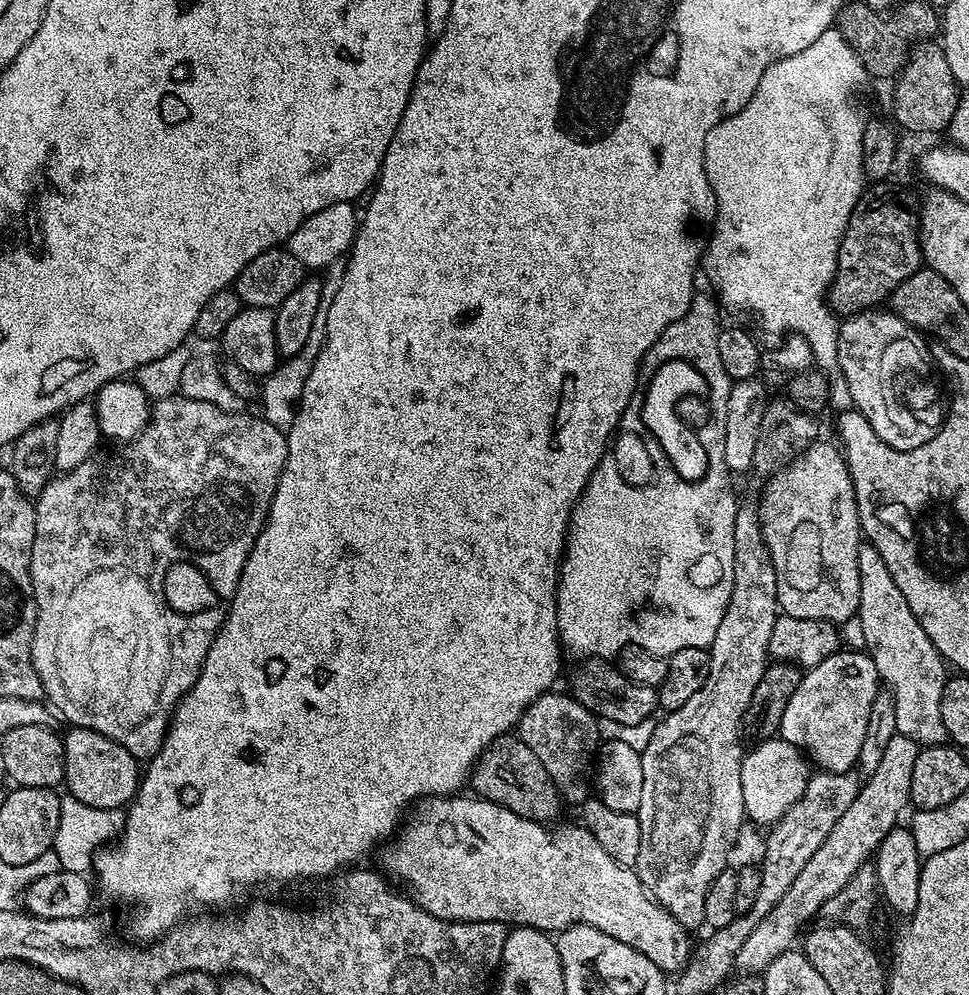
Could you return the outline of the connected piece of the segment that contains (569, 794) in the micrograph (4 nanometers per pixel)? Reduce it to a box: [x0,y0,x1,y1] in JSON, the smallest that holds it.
[518,690,601,806]

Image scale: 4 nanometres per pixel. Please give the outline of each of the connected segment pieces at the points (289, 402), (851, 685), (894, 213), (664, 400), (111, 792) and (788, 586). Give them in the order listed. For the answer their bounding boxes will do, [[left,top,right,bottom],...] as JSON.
[[260,257,347,433],[778,650,881,772],[827,182,922,318],[640,360,708,481],[63,727,142,808],[758,439,862,626]]

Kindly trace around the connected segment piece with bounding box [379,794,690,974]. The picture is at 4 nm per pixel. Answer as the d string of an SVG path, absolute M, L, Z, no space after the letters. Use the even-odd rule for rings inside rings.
M465 794L429 796L419 801L414 808L416 813L414 813L412 817L409 815L407 819L403 821L402 827L383 845L382 851L379 853L379 856L381 855L381 866L379 865L379 867L383 869L397 885L405 884L405 886L400 886L406 889L407 895L411 896L412 900L422 910L426 910L430 914L434 914L443 920L498 922L505 926L536 928L539 932L549 934L559 934L563 932L565 928L569 928L571 924L585 924L586 926L594 926L598 930L602 930L602 934L610 934L610 938L618 938L618 942L626 942L626 946L634 946L634 950L646 954L646 958L650 958L650 962L654 962L654 966L658 966L660 971L665 974L676 974L679 973L681 969L689 967L689 933L681 928L680 923L678 923L663 906L657 904L656 901L648 895L648 892L642 886L640 879L636 877L636 873L633 869L614 862L614 858L610 858L610 854L606 854L606 850L602 850L602 846L598 846L594 834L587 832L583 826L576 826L576 828L556 828L560 826L552 826L547 828L545 825L539 824L537 820L531 820L530 818L524 818L518 814L514 814L508 808L503 808L501 804L494 803L493 800L477 798L472 794L467 794L468 796L464 795Z

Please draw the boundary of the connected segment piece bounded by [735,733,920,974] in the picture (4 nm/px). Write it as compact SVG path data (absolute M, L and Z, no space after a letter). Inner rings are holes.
M900 733L890 738L876 771L863 781L859 794L855 796L849 809L834 824L826 841L822 842L818 852L806 862L801 873L790 884L790 889L778 900L774 910L766 914L738 950L735 967L737 973L763 974L774 958L780 957L795 945L793 942L796 936L798 938L809 925L808 920L816 914L818 916L824 903L838 894L857 870L871 859L877 846L892 828L897 827L900 814L905 808L907 811L911 803L911 775L919 749L917 742Z

